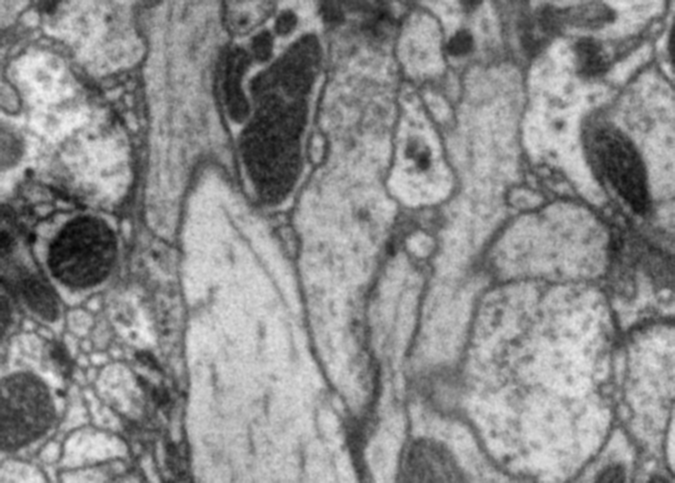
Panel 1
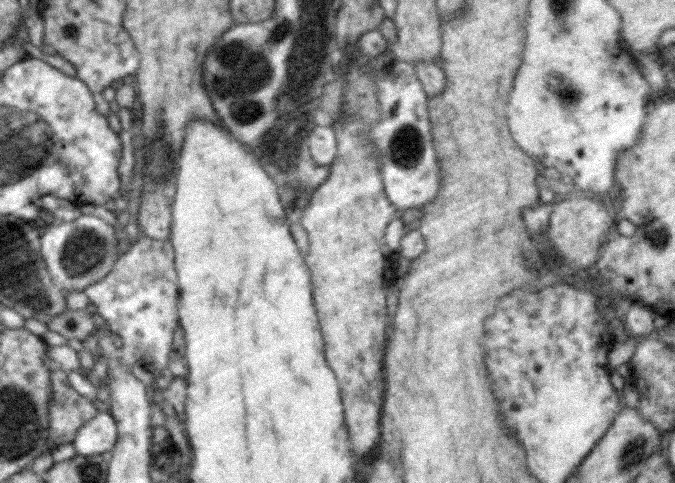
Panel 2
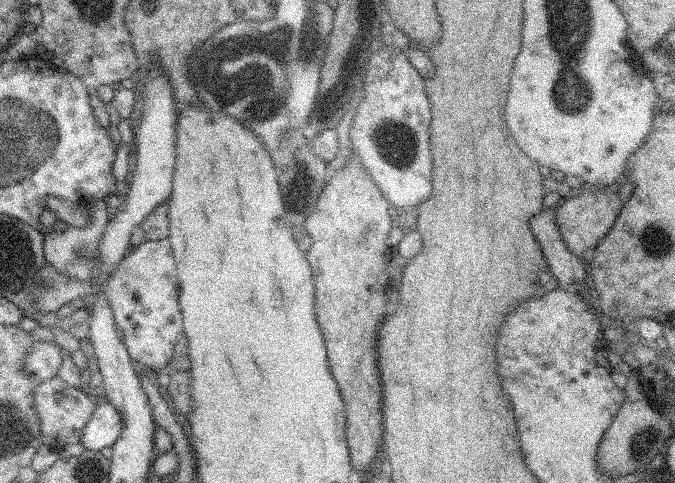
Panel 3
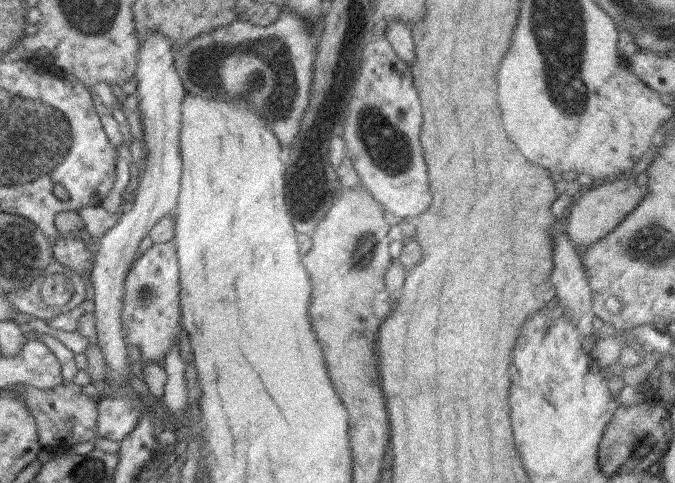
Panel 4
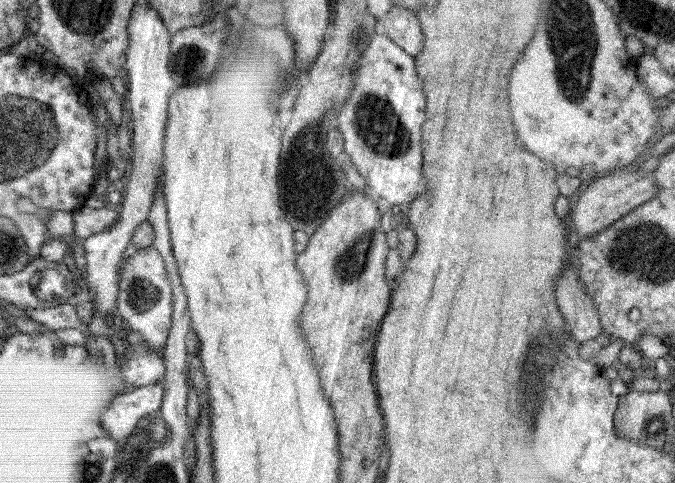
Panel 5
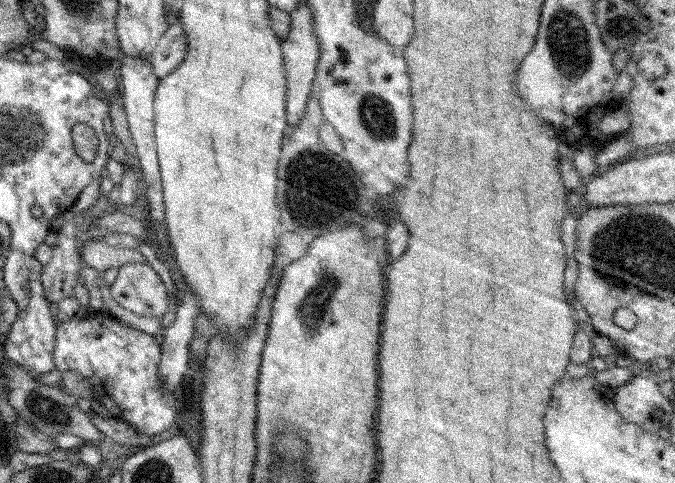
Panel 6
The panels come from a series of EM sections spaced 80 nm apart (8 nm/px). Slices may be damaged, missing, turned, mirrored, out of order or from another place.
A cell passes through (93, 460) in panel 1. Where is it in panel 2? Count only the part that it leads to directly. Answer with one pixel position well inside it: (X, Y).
(99, 437)

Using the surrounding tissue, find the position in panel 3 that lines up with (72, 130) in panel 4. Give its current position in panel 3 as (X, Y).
(61, 130)

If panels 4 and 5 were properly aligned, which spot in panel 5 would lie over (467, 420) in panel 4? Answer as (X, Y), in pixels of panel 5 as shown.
(466, 411)

